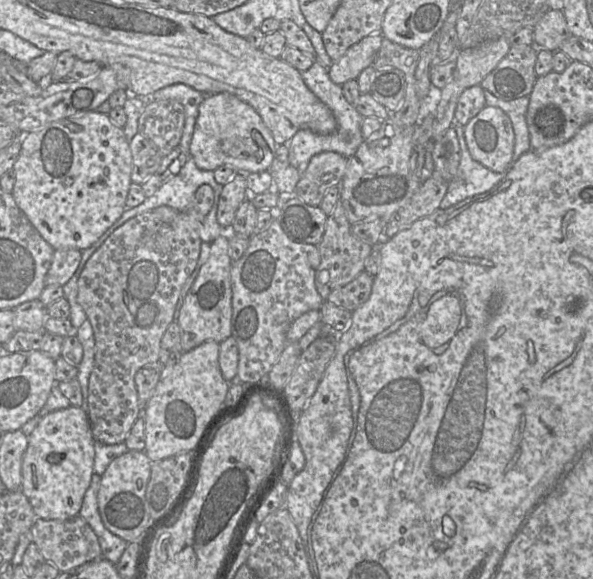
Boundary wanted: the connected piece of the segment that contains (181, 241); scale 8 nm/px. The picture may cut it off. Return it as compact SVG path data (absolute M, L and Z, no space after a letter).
M203 184L196 190L192 206L186 211L179 212L173 220L165 220L164 218L159 217L159 215L156 215L154 211L148 211L129 219L117 228L89 257L79 276L77 302L84 310L87 319L92 326L95 339L94 365L90 373L88 384L88 419L94 439L102 444L114 445L124 443L135 421L142 414L142 408L139 404L134 380L135 374L143 366L159 361L161 339L167 327L174 321L174 313L182 287L197 266L202 244L200 238L200 224L204 216L210 211L213 199L213 189L209 185Z

